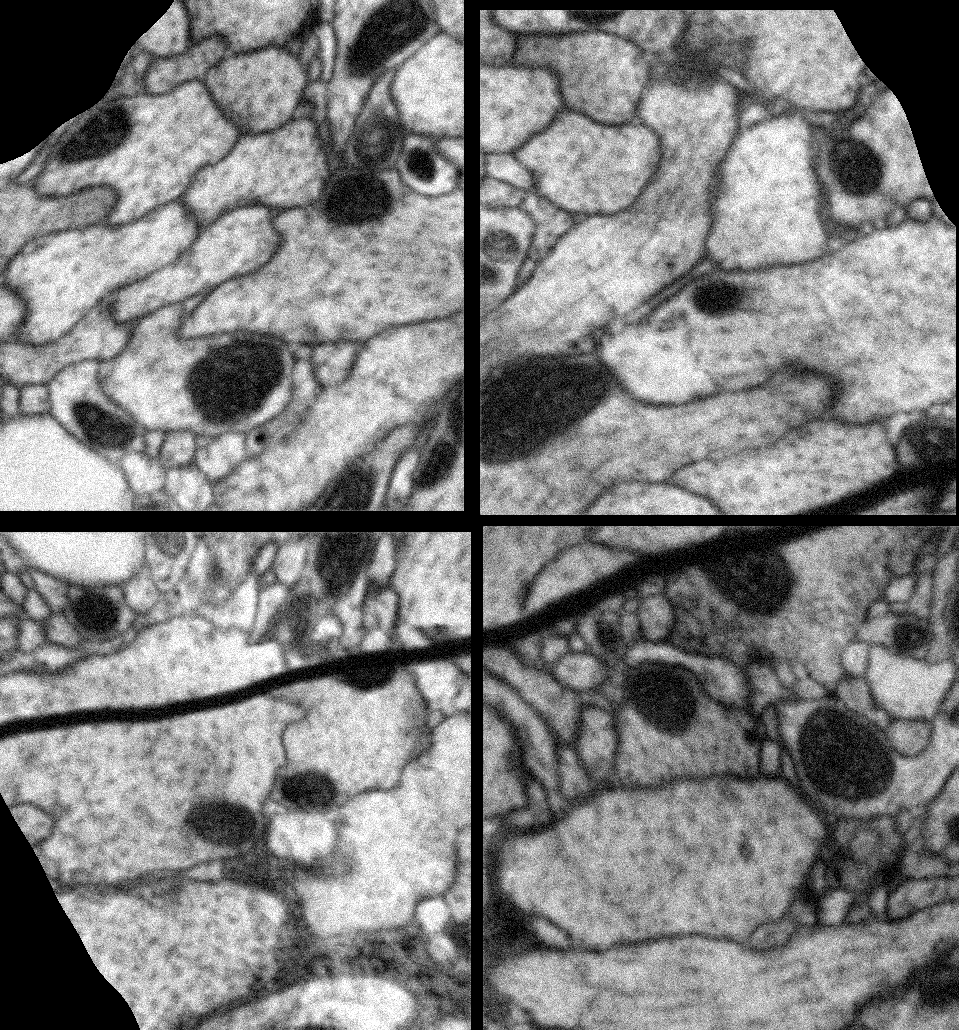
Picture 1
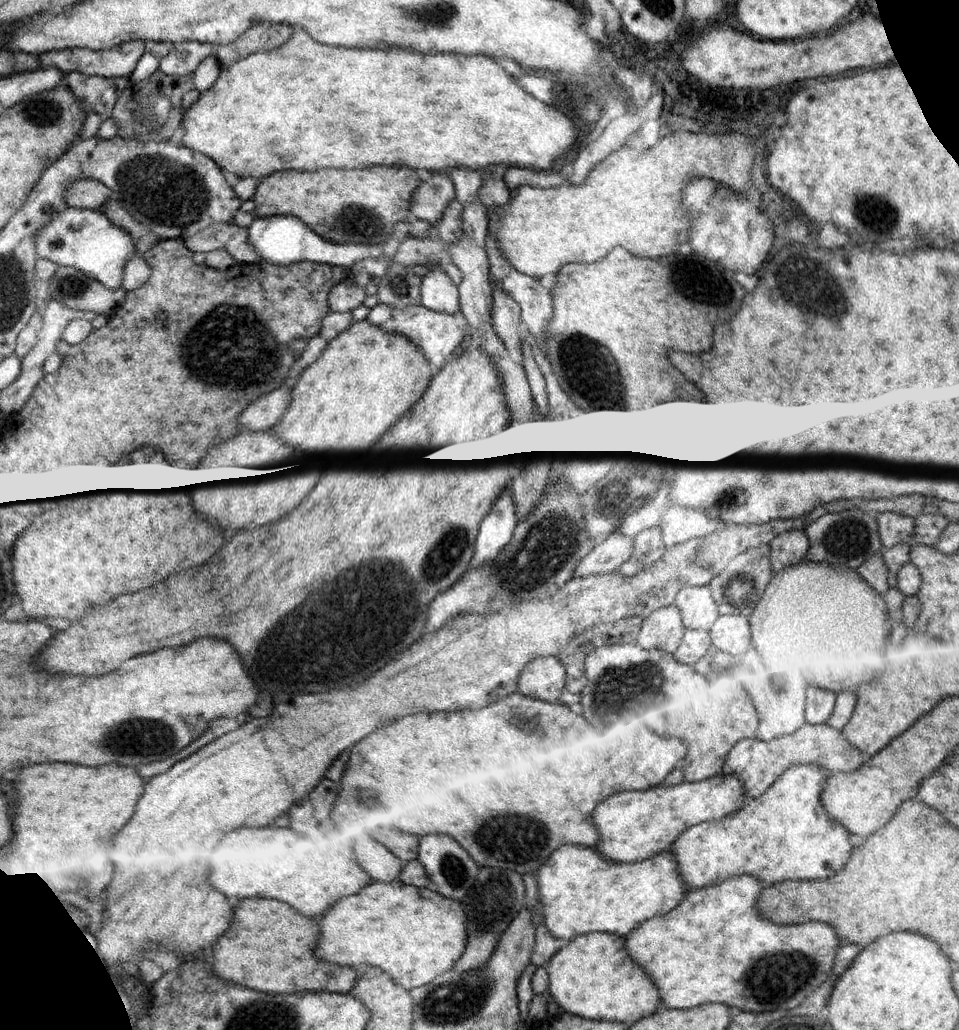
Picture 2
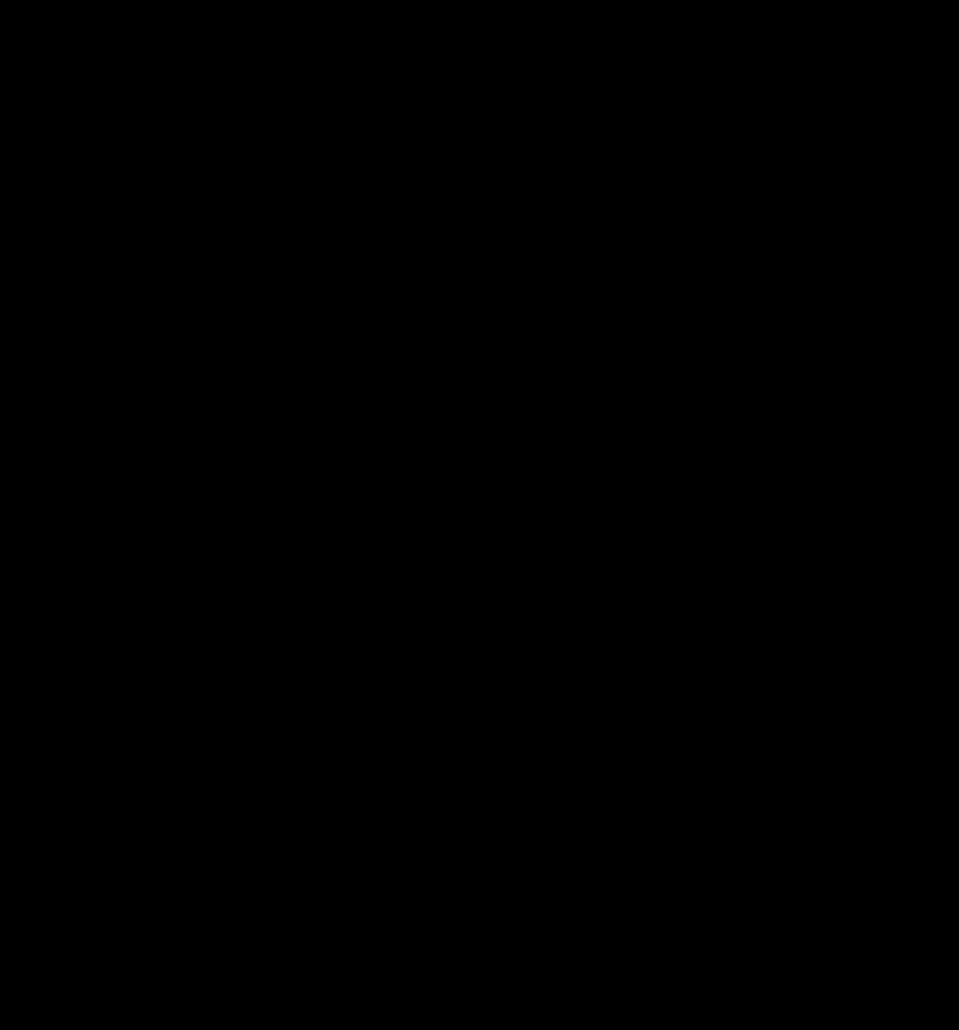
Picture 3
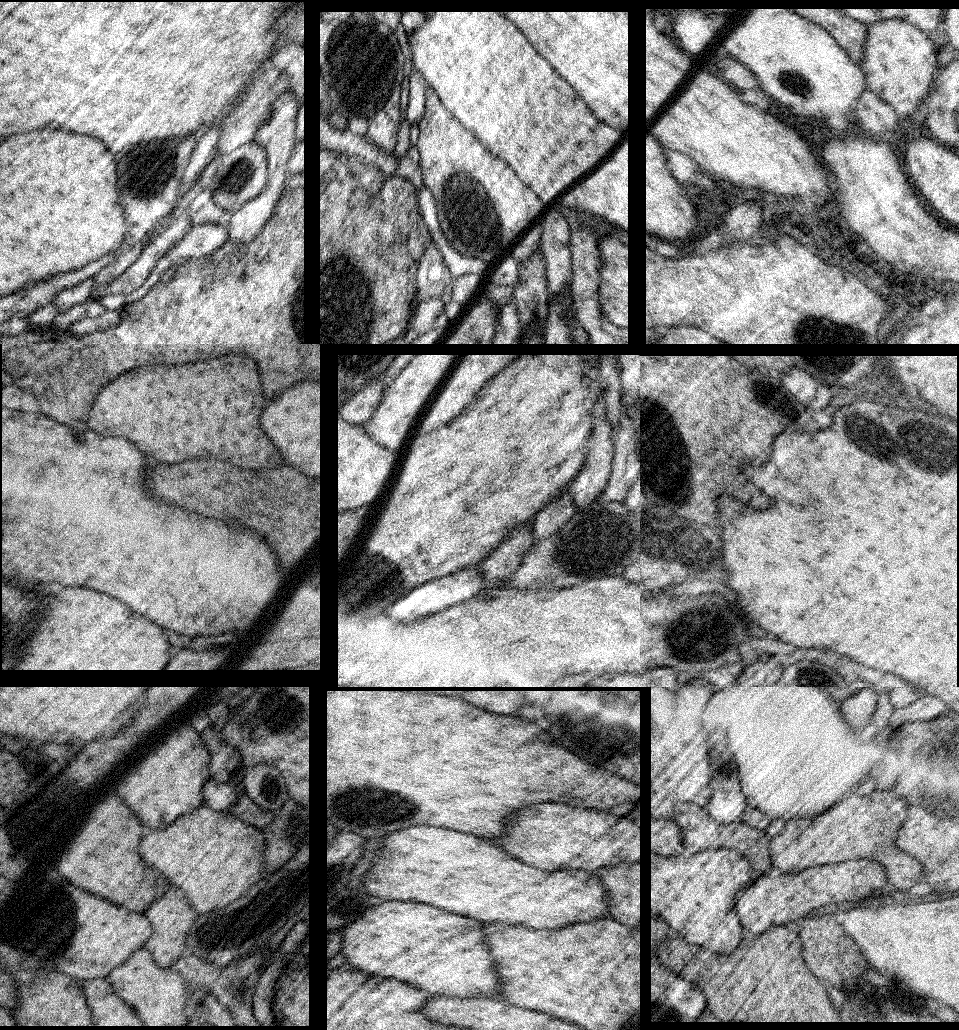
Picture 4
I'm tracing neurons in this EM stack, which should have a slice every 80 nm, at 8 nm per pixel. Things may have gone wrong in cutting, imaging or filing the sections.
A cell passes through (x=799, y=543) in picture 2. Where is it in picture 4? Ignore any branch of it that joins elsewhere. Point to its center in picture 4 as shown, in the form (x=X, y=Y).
(x=757, y=677)

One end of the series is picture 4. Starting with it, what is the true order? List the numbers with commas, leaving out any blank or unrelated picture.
4, 1, 2

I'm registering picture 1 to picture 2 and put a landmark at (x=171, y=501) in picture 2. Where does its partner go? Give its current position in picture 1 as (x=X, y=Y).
(x=748, y=509)

